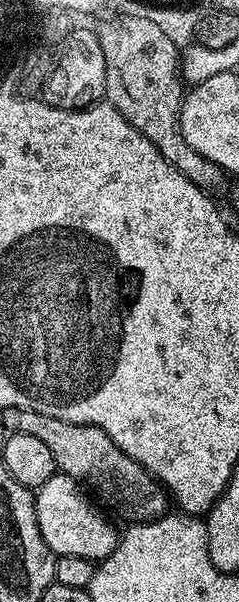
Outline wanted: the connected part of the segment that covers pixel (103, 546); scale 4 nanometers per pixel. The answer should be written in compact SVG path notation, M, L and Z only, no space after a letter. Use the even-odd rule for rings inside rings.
M58 478L51 479L35 495L37 525L41 529L41 537L45 545L49 545L49 549L57 557L68 555L92 561L107 559L109 553L113 553L117 542L117 530L115 531L114 525L106 519L108 516L90 498L87 500L82 495L84 494L82 490L55 491L59 487L59 482Z

